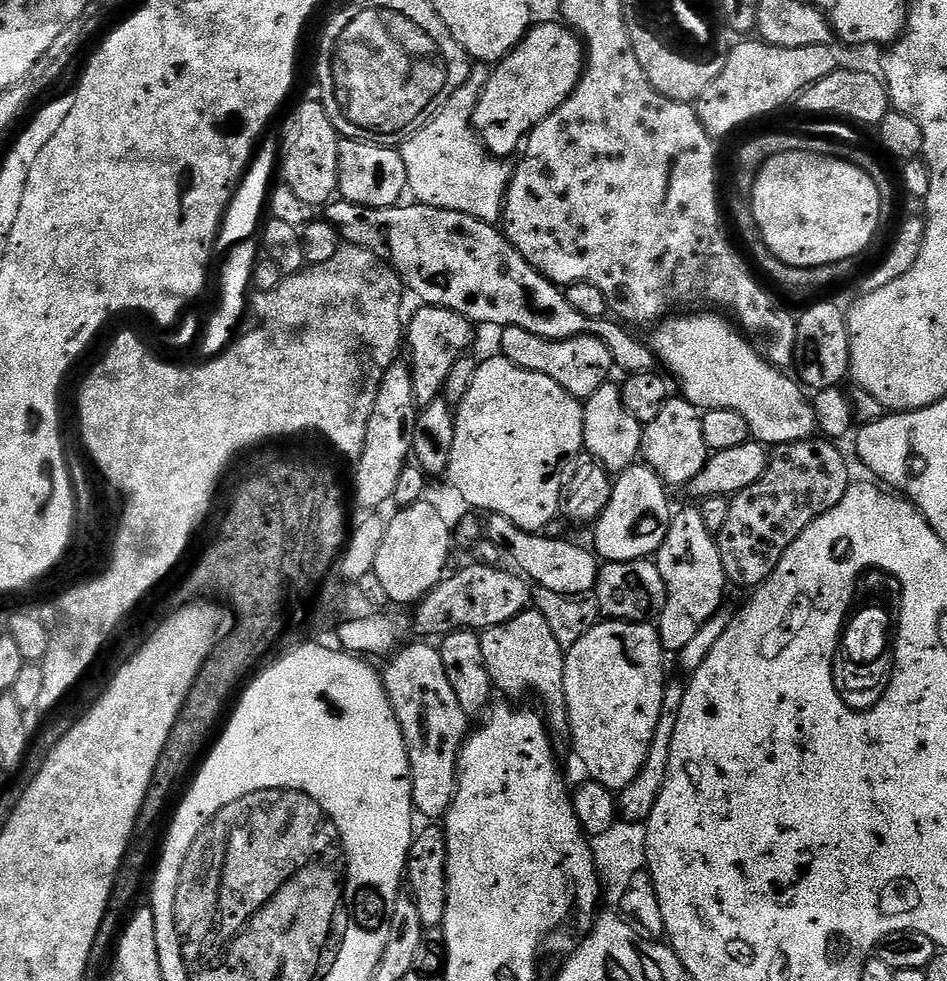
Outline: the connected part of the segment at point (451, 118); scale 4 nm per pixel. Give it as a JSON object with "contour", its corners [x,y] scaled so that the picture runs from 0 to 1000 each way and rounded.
{"contour":[[[504,64],[495,72],[492,85],[475,96],[475,104],[471,104],[441,137],[421,148],[420,154],[424,165],[429,165],[431,196],[438,207],[496,218],[514,228],[524,228],[532,215],[532,200],[536,197],[543,171],[540,166],[536,168],[521,159],[507,146],[507,140],[498,129],[501,112],[516,72],[516,66]]]}

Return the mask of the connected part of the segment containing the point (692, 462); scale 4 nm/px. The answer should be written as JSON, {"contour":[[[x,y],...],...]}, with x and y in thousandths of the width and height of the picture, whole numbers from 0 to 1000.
{"contour":[[[707,406],[695,418],[695,426],[691,430],[679,433],[680,445],[676,452],[676,465],[679,472],[695,487],[701,490],[702,494],[711,498],[730,494],[737,483],[746,475],[750,464],[746,455],[746,446],[741,446],[741,420],[740,417],[727,411],[721,406]]]}

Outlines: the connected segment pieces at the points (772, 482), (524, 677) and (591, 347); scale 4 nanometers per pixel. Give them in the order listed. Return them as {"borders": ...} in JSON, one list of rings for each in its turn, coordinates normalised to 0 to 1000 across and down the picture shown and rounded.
{"borders":[[[[870,446],[822,453],[814,458],[811,478],[796,495],[771,510],[771,525],[758,543],[762,581],[770,596],[797,601],[822,577],[826,565],[862,529],[885,516],[898,492],[895,473],[882,452]]],[[[559,622],[539,630],[539,634],[530,634],[521,640],[512,640],[507,645],[509,654],[509,671],[513,675],[513,683],[517,683],[521,702],[525,706],[533,705],[536,709],[553,709],[556,705],[563,705],[570,713],[569,721],[576,738],[579,740],[579,749],[582,750],[584,759],[595,765],[601,761],[602,747],[600,745],[600,721],[598,720],[598,707],[596,706],[596,670],[598,662],[585,650],[585,642],[581,642],[581,634],[572,630],[572,626],[565,622]]],[[[533,334],[527,339],[527,358],[543,373],[551,377],[560,377],[568,381],[577,381],[577,385],[585,385],[593,398],[616,410],[622,408],[638,391],[643,390],[645,379],[648,379],[644,357],[631,345],[626,343],[611,343],[601,347],[578,347],[568,345],[568,340],[560,340],[555,336]]]]}

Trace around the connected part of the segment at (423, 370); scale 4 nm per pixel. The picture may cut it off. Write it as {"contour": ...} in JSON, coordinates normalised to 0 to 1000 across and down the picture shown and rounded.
{"contour":[[[440,313],[435,327],[429,330],[429,359],[435,362],[435,392],[440,417],[454,414],[454,410],[466,407],[471,385],[475,385],[475,377],[479,377],[479,369],[487,367],[498,351],[501,331],[491,322],[485,322],[479,316],[470,314]]]}

